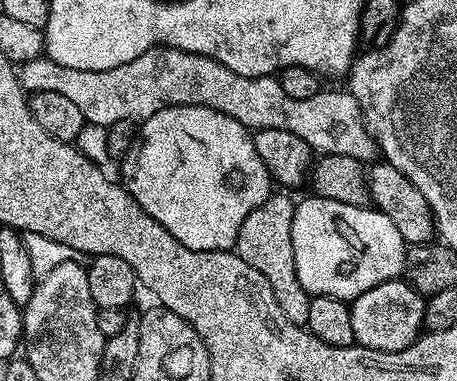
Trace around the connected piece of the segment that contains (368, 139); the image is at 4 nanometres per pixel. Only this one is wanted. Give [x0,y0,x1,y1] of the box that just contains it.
[19,46,379,162]

